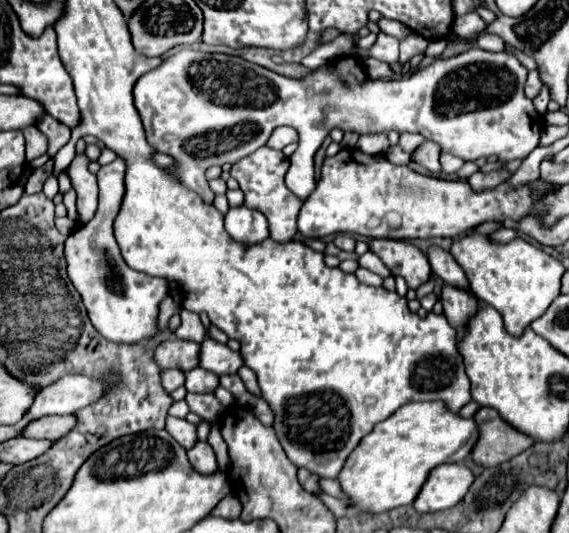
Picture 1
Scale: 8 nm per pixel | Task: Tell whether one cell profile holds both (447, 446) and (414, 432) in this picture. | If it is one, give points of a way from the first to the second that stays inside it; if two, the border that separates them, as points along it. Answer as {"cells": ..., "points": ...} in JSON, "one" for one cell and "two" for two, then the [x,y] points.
{"cells":"one","points":[[432,438]]}

